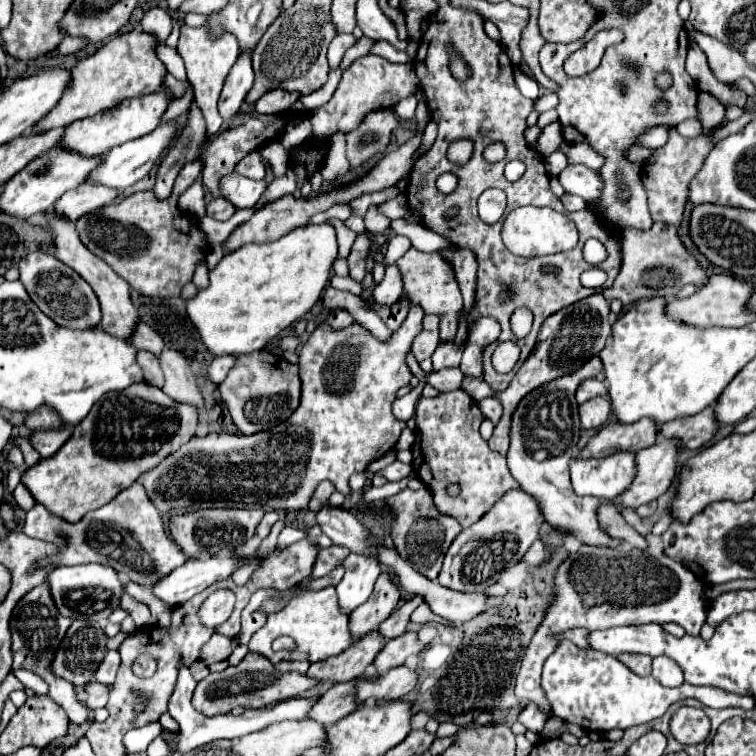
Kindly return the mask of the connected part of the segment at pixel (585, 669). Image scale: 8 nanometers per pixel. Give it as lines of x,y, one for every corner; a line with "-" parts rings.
563,639
557,649
547,657
543,665
543,691
551,701
557,717
567,723
575,723
585,731
611,731
611,729
627,729
633,725
649,723
661,717
669,705
695,697
707,707
725,709
725,707
743,707
755,709
753,697
735,697
735,693
723,693
719,689
695,687
683,683
681,687
663,687
659,681
649,677
639,677
631,673
617,657
603,651
583,651
577,649
571,641

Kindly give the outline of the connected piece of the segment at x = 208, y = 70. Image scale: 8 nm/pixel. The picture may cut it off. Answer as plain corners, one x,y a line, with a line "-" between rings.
183,25
177,51
181,53
181,57
185,61
187,79
195,89
195,101
197,101
197,105
207,121
207,133
209,133
209,137
213,137
215,133
219,133
219,129
223,125
223,117
219,115
217,101
219,101
223,81
225,81
231,65
235,63
235,59
239,55
239,43
235,39
235,35
229,31
223,31
219,37
213,37
213,31
207,27
193,29
193,27

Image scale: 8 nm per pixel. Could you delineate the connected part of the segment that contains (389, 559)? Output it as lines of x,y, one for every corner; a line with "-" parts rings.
383,547
383,549
379,551
379,559
383,561
383,565
387,565
387,569
389,569
393,575
397,575
399,585
401,585
403,589
407,589
407,591
413,593
413,595
421,595
435,615
439,615
439,617
443,617
443,619
447,619
447,621
451,621
451,623
455,623
455,625
459,625
459,623
463,623
463,621
469,621
473,615
479,615
479,613
485,611
485,595
483,595
483,593
459,593
459,591
451,591
451,589
439,585
437,581
431,581
431,579
423,577
421,573
417,573
415,569
411,569
411,565
409,565
407,561
403,561
403,559
397,555
395,549

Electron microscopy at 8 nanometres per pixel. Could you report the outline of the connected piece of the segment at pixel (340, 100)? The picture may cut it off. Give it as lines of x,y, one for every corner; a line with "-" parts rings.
377,55
361,57
359,61
355,61
351,67
347,67
343,71
343,77
341,77
331,101
325,103
323,107
309,111
313,135
333,135
337,131
341,131
341,133
351,131
361,125
363,115
377,111
377,109
391,109
401,99
405,99
417,91
419,91
419,79
417,79
411,63
395,65

